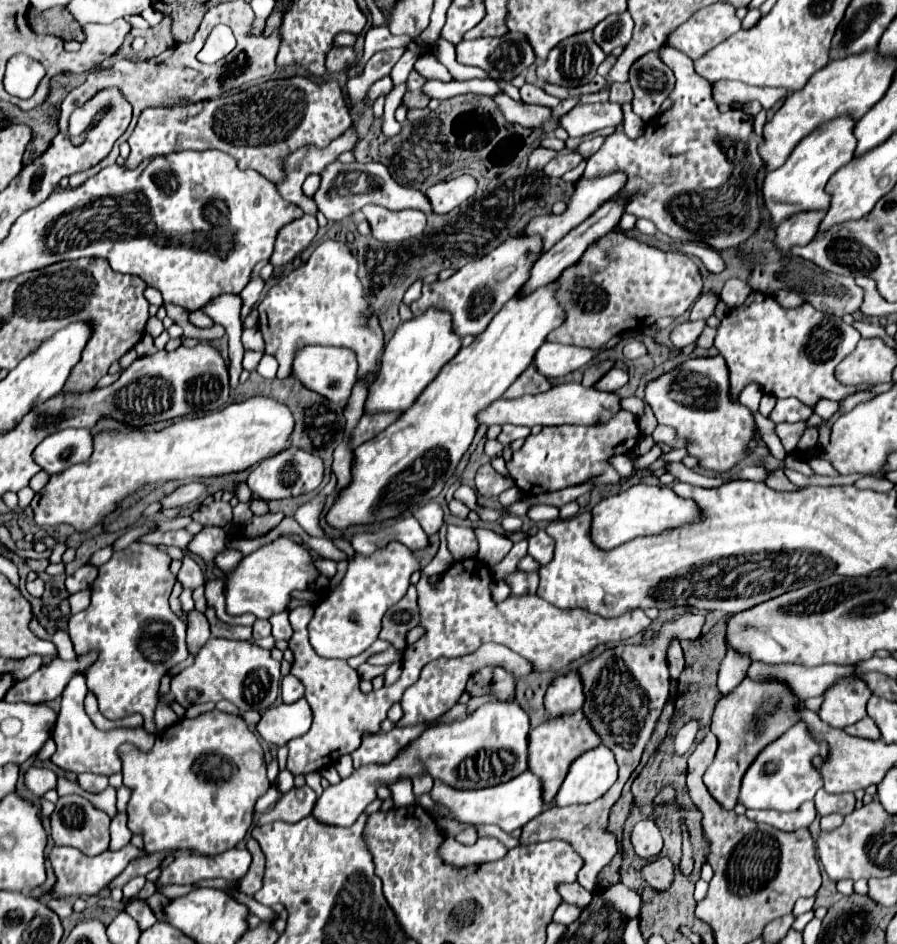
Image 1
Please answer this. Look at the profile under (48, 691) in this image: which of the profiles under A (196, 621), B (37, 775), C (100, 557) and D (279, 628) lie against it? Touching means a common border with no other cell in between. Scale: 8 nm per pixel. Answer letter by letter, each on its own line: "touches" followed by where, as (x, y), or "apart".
A: apart
B: apart
C: apart
D: apart

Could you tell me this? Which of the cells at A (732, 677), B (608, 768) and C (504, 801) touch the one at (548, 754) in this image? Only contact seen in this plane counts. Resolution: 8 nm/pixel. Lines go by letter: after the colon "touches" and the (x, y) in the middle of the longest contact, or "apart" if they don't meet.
A: apart
B: touches (569, 767)
C: touches (541, 783)

